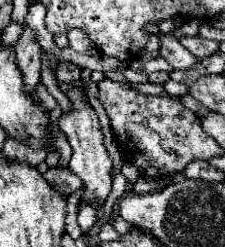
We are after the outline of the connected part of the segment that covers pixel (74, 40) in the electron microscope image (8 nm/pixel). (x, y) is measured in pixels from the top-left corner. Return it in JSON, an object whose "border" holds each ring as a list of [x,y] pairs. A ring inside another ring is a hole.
{"border":[[[73,28],[67,33],[69,47],[78,53],[91,55],[94,48],[87,35],[80,29]]]}

